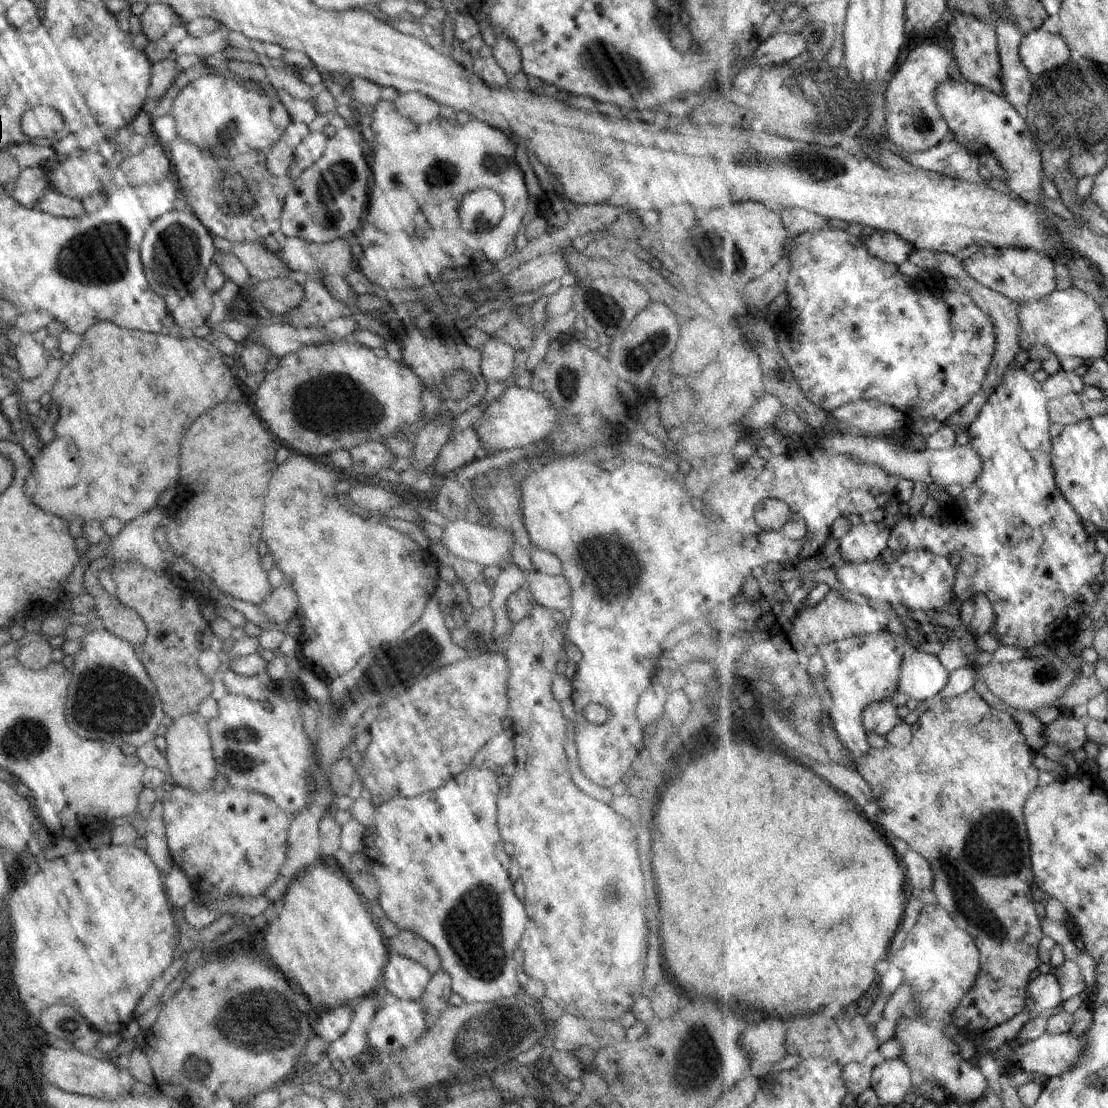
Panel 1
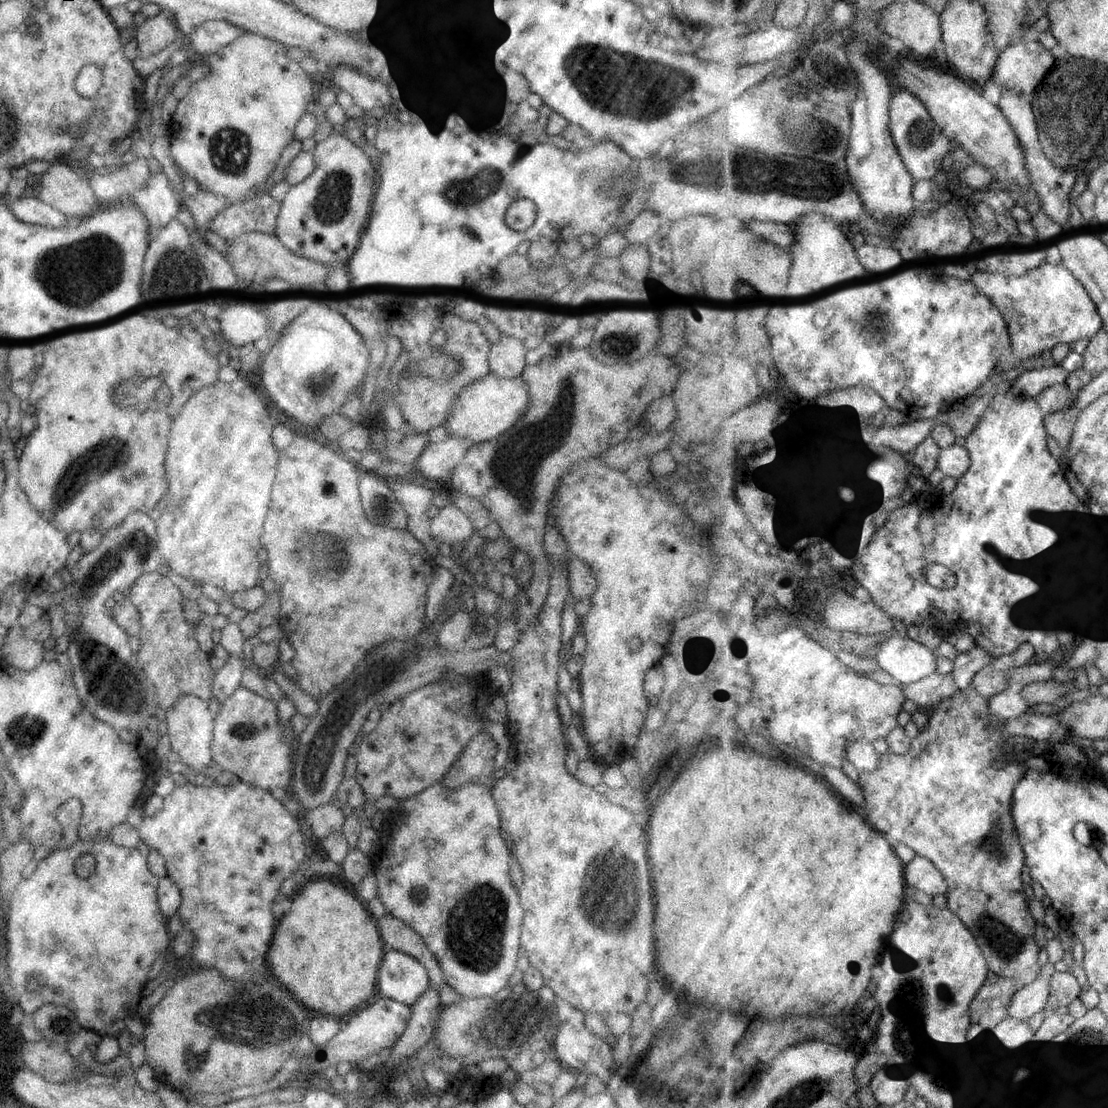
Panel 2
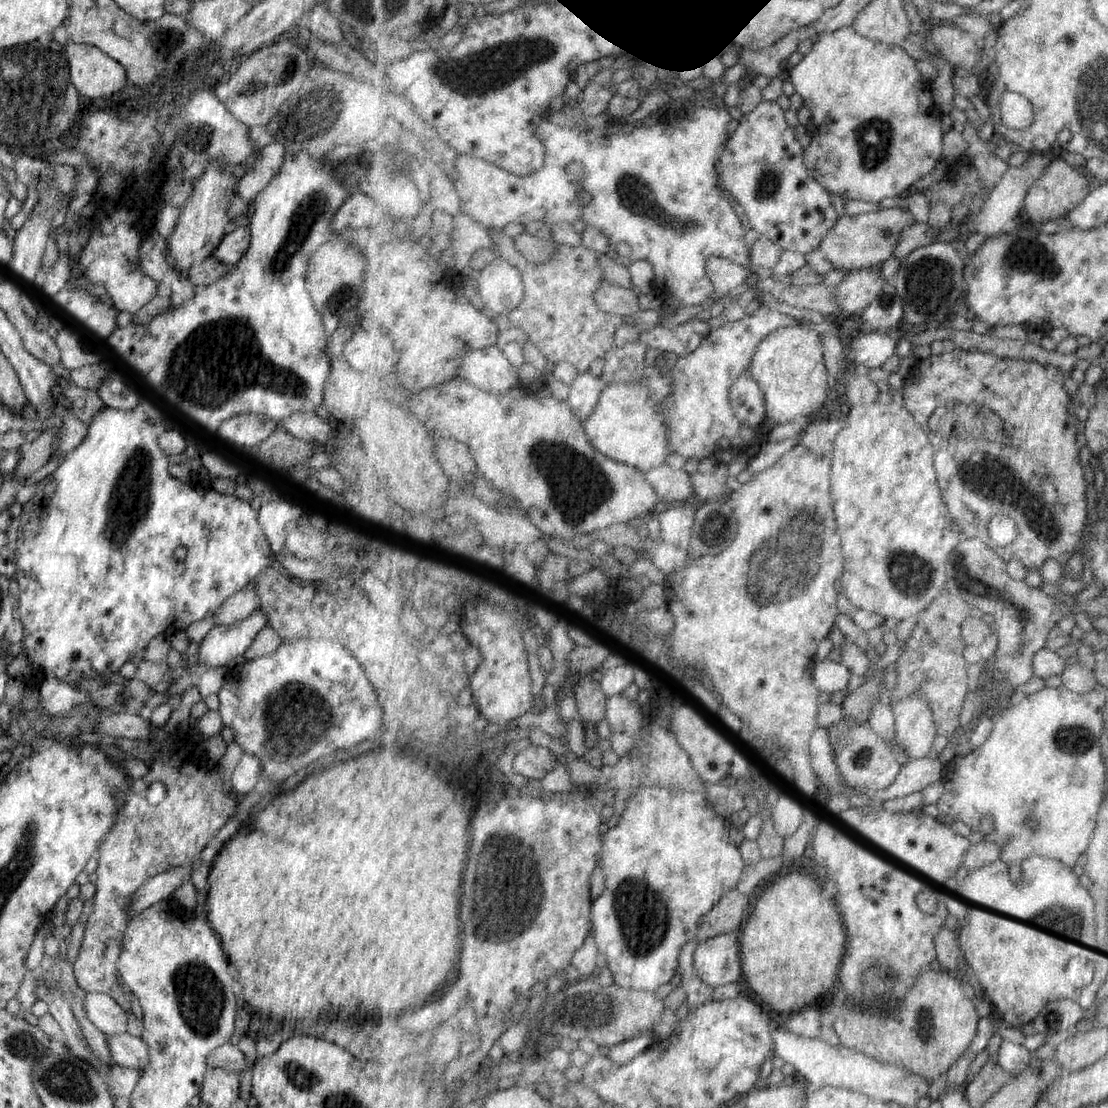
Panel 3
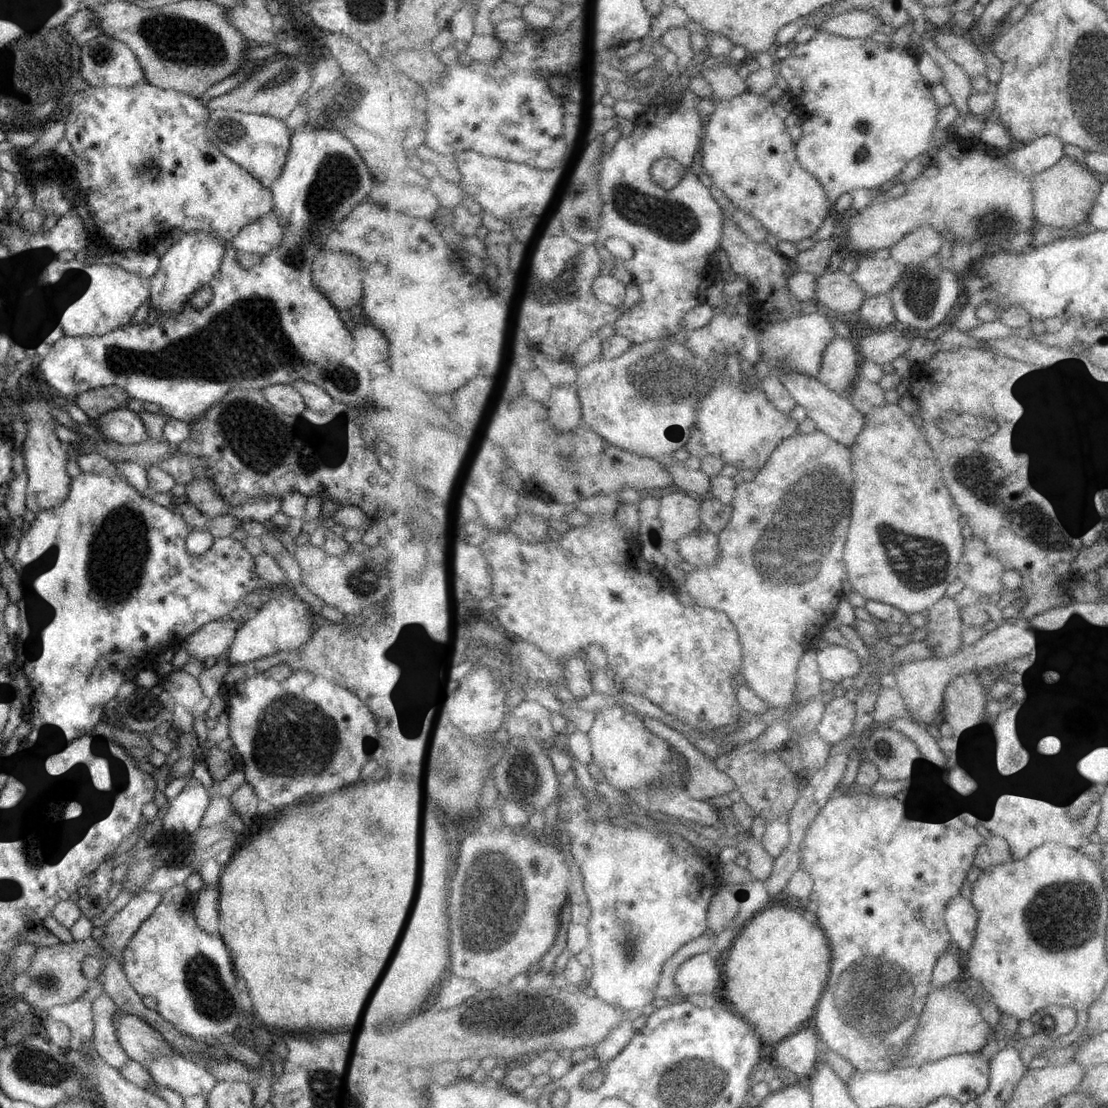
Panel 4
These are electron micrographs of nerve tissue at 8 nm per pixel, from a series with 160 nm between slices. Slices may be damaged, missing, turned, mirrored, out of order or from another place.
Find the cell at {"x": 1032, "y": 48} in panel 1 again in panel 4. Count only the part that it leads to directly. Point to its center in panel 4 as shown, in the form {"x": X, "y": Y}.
{"x": 105, "y": 62}

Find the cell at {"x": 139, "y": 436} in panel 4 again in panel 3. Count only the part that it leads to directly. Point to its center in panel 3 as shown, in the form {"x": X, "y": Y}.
{"x": 118, "y": 390}

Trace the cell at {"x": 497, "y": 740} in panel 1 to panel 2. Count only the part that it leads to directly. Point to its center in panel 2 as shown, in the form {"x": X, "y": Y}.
{"x": 477, "y": 763}

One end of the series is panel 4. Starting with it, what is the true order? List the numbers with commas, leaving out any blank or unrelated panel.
4, 3, 2, 1

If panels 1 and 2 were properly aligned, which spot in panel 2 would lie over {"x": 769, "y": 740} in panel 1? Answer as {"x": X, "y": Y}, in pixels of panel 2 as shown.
{"x": 768, "y": 734}

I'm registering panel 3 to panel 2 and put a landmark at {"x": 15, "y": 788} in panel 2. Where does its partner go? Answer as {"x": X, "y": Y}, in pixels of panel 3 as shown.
{"x": 1086, "y": 803}

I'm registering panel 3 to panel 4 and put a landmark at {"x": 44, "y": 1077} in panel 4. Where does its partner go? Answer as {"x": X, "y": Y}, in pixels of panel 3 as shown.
{"x": 39, "y": 1074}

